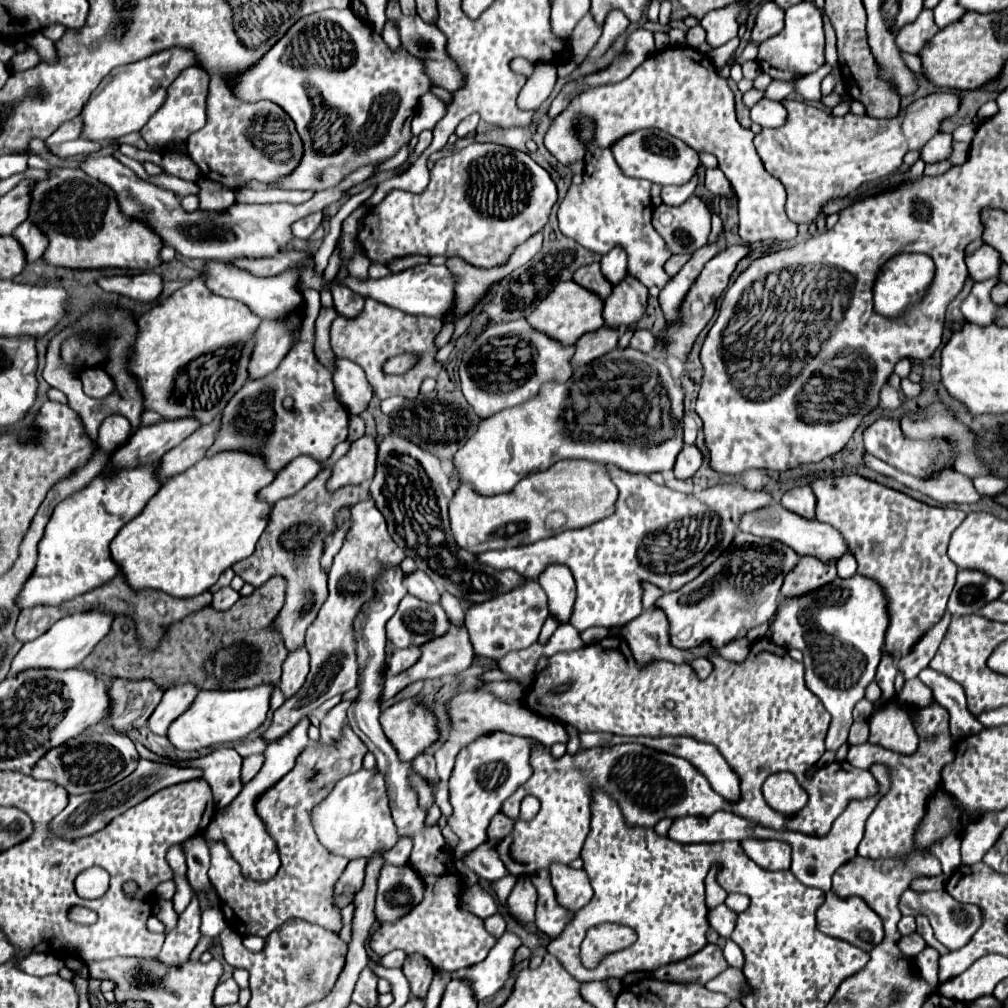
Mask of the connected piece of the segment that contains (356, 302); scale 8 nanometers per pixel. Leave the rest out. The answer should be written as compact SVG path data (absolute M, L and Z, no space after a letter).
M340 284L332 286L332 300L334 300L336 312L344 318L356 318L364 306L364 300L360 296L356 296L354 292L350 292Z

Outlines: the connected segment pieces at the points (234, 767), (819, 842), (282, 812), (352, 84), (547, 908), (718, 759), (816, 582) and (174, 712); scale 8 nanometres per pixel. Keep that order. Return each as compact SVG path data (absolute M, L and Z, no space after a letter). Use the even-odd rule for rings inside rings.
M218 748L206 756L184 762L184 766L196 766L204 770L204 780L210 784L214 800L220 808L230 804L242 790L242 756L234 748Z
M872 766L870 768L872 776L878 782L878 794L868 796L864 800L858 802L850 802L848 812L844 812L844 816L838 816L830 834L824 838L816 838L816 836L808 836L808 834L798 834L798 832L782 832L782 830L772 830L772 836L760 836L760 838L772 838L772 840L784 840L792 846L791 866L790 870L798 880L802 880L802 884L812 886L812 888L820 888L822 892L828 892L832 888L832 874L846 862L850 862L856 856L856 848L864 836L864 824L868 820L868 816L872 814L872 810L876 808L878 800L888 794L888 786L890 786L890 778L888 778L888 770L884 770L884 766Z
M344 726L342 738L332 742L332 746L306 746L300 758L296 758L296 766L270 790L258 796L256 812L264 820L270 836L276 840L282 858L278 874L268 882L248 882L248 878L240 874L240 866L228 854L224 842L210 844L212 866L208 870L208 876L216 886L216 894L220 896L220 910L230 930L240 936L254 934L266 938L272 930L292 918L324 926L326 930L332 930L336 934L342 930L340 908L334 906L334 884L344 872L348 858L336 856L320 846L312 828L312 808L328 796L328 790L332 790L332 786L340 778L362 768L366 750L368 748L350 730L350 726Z
M330 8L330 10L322 10L318 14L310 14L310 16L304 16L300 18L278 42L276 46L272 46L272 50L268 50L268 54L264 54L264 58L260 58L260 62L248 70L242 70L238 76L232 78L232 92L244 100L244 102L258 102L258 100L270 100L274 104L278 104L296 124L296 130L304 142L304 158L300 162L300 166L288 176L288 178L282 178L280 180L280 188L288 188L288 190L312 190L312 192L318 192L318 190L326 190L326 188L332 188L336 186L340 180L344 180L344 176L348 176L352 170L356 170L358 166L366 166L366 164L374 164L374 162L380 162L380 160L388 160L392 158L398 148L406 142L410 142L412 134L410 134L410 122L416 114L416 106L418 106L418 100L422 98L424 92L430 92L432 90L432 80L428 78L426 70L424 70L424 60L418 58L418 56L412 56L408 54L406 48L398 48L398 50L390 50L386 46L386 42L382 40L380 34L376 34L362 18L358 18L352 10L336 10L336 8Z
M540 870L540 874L532 874L532 882L538 890L538 906L536 906L538 932L536 935L545 945L556 940L574 916L572 910L564 910L556 902L556 892L552 890L552 882L548 882L548 874L550 874L548 870Z
M662 736L662 738L646 738L646 744L648 748L654 748L658 752L668 752L668 754L674 754L674 756L680 756L680 758L686 758L690 764L694 764L708 780L710 780L710 786L722 794L728 802L736 802L740 798L740 782L738 782L738 776L734 774L734 770L728 766L728 762L724 760L724 756L718 752L716 746L712 744L706 744L706 742L698 742L694 738L686 738L686 736Z
M802 556L796 570L792 570L784 586L780 590L780 598L794 598L796 594L808 594L808 590L818 590L820 586L826 586L828 582L836 580L836 566L824 564L816 558Z
M192 682L188 684L176 684L172 688L168 688L164 692L162 702L158 704L156 712L148 718L148 728L156 734L166 734L168 726L188 710L188 706L192 706L192 702L196 700L200 688Z

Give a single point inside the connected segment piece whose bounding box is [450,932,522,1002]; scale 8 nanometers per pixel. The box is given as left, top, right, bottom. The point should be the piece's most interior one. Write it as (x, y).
(486, 978)

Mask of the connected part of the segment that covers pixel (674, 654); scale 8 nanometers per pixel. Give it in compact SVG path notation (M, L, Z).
M658 608L644 610L640 618L634 618L620 628L622 638L628 642L634 660L642 666L654 660L668 660L674 664L684 664L686 660L706 656L712 652L712 646L698 646L694 650L678 650L670 646L668 640L668 620L664 618L664 612Z

